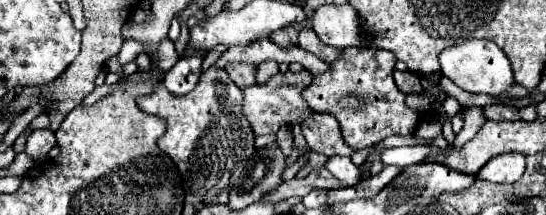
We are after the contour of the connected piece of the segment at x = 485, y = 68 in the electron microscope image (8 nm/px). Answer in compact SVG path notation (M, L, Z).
M469 39L461 45L453 45L449 49L443 49L439 53L439 65L441 65L441 73L445 77L449 77L457 87L461 87L463 91L469 91L469 93L499 95L509 85L515 83L509 59L505 57L505 53L493 41Z

